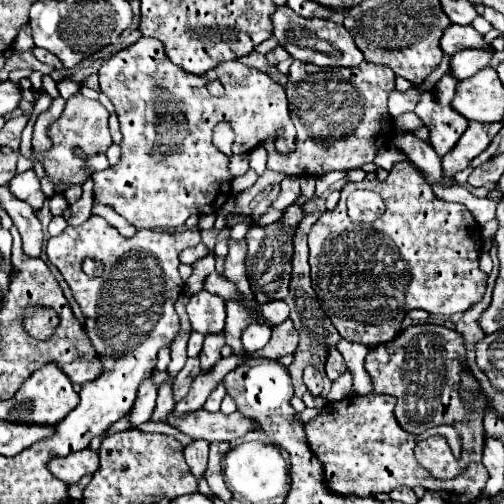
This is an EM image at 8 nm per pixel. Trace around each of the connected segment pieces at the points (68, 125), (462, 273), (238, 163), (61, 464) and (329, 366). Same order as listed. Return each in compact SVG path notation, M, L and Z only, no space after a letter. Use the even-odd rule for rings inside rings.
M74 94L66 100L60 118L50 124L48 138L52 140L52 148L48 152L32 154L32 156L44 166L58 194L64 194L66 188L74 184L82 186L90 178L90 172L86 170L86 158L94 154L104 154L110 148L112 138L108 132L108 116L110 116L108 110L98 100L90 100L82 94Z
M398 162L390 170L386 182L348 182L342 190L338 206L332 212L324 212L312 226L308 234L308 246L312 286L318 294L320 306L340 336L350 342L360 342L366 346L390 342L402 330L402 320L412 308L422 308L430 314L452 316L456 312L466 312L470 306L480 302L486 292L488 274L484 274L478 266L478 258L482 254L480 224L464 204L438 200L410 162ZM358 188L378 192L386 204L384 216L374 224L352 224L346 214L346 198Z
M248 154L232 156L232 162L230 162L230 172L232 172L232 176L240 176L240 174L244 174L248 168L250 168Z
M80 450L62 458L54 458L50 460L50 472L64 480L66 484L74 484L78 482L84 474L94 474L98 470L98 454L94 454L92 450Z
M330 348L324 366L326 366L326 374L328 374L330 380L336 380L346 370L346 364L344 364L344 360L342 360L342 356L340 356L340 352L336 348Z

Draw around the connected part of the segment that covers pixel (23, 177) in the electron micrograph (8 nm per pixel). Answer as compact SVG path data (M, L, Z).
M28 170L24 174L18 174L10 180L10 192L18 198L18 200L26 200L34 212L38 212L44 204L44 194L40 192L40 182L34 174L34 170Z

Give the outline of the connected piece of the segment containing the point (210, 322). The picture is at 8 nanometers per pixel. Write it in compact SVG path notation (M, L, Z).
M206 290L190 296L188 316L192 330L200 334L218 334L224 330L226 322L226 302Z

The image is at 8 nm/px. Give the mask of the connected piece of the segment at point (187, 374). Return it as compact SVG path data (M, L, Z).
M188 358L186 366L178 372L178 376L174 378L174 400L178 402L180 398L184 398L188 394L188 388L192 386L194 378L200 374L200 364L198 358Z

